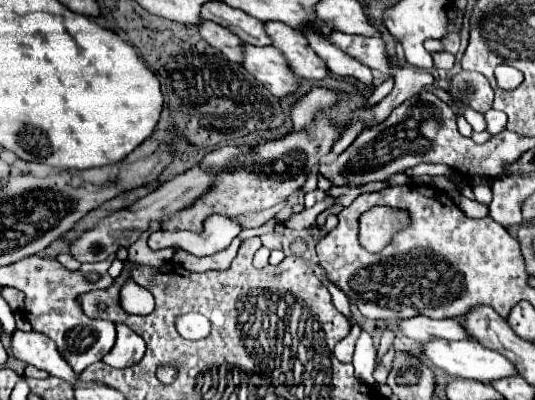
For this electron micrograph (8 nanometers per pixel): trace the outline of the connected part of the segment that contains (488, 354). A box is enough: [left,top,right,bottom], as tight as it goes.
[421,339,517,383]

